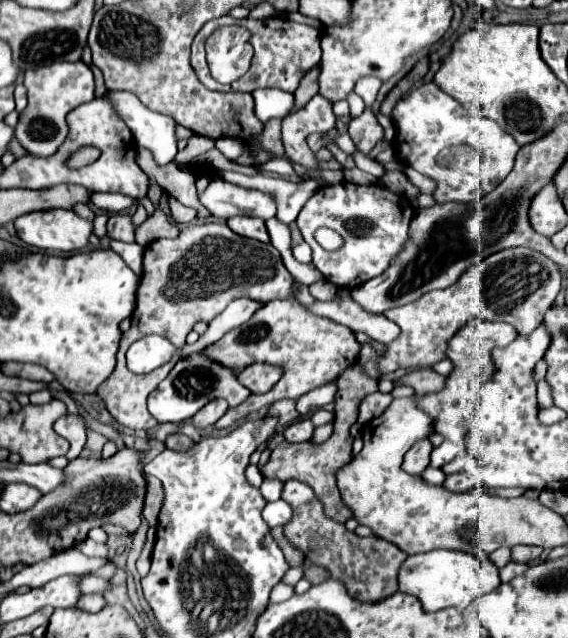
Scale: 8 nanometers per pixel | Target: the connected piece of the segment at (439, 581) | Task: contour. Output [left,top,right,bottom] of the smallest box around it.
[399,549,499,611]

